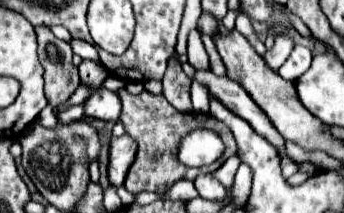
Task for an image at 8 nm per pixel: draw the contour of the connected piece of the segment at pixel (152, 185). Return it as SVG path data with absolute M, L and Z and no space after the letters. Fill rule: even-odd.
M126 89L118 91L120 99L122 99L122 113L120 113L120 123L126 129L126 135L134 137L134 141L138 143L138 151L136 151L136 159L126 175L124 187L130 193L140 193L140 191L152 191L152 193L164 193L168 187L172 187L172 183L176 183L178 179L190 179L194 181L198 175L206 175L206 173L214 173L230 155L236 153L236 145L234 145L234 135L230 133L230 129L226 125L222 125L220 121L216 121L210 115L204 113L178 113L166 99L164 95L152 95L148 91L142 91L140 95L130 95ZM192 129L214 129L224 145L226 151L224 155L214 161L208 167L186 167L182 163L176 161L176 147L182 139L182 135L186 135Z

